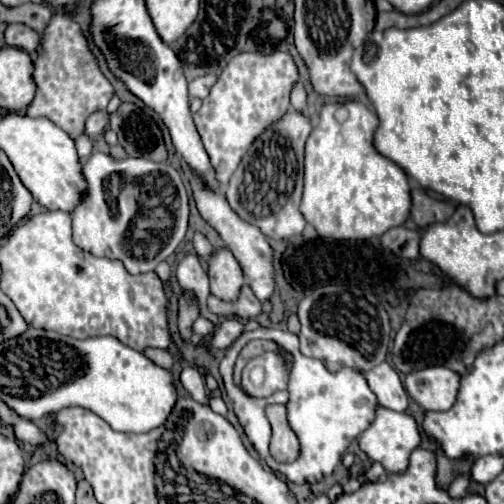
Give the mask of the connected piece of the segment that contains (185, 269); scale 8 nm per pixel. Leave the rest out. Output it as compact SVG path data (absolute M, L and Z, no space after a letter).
M186 255L178 263L176 279L178 279L178 285L184 291L192 291L196 295L196 299L200 301L202 311L206 311L206 297L210 295L210 291L208 291L208 275L202 269L202 265L200 265L196 255Z

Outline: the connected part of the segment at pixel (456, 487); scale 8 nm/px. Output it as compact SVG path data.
M464 473L464 475L460 475L458 479L454 479L454 483L450 485L450 489L448 489L448 495L452 497L452 499L460 499L460 497L464 497L464 493L466 493L466 485L468 485L468 473Z

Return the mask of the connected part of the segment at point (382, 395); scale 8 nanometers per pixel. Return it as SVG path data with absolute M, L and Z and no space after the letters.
M384 361L376 369L370 369L368 373L364 373L364 377L368 379L368 387L372 389L380 405L392 411L404 411L408 407L408 393L392 365Z

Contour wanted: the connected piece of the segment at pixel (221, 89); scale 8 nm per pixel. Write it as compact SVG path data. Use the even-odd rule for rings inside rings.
M282 51L270 55L240 53L222 69L210 95L204 99L202 109L194 113L194 123L222 187L228 185L252 139L290 109L290 89L296 79L298 69L292 57Z

